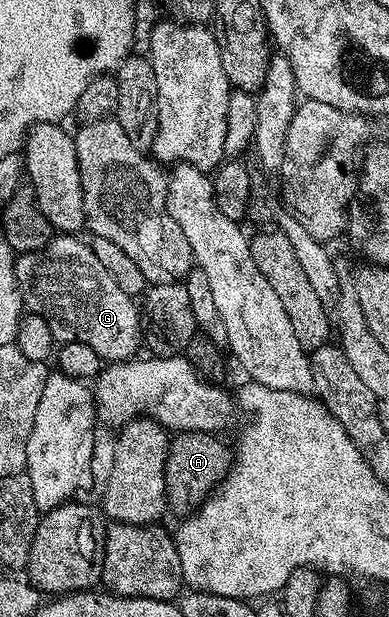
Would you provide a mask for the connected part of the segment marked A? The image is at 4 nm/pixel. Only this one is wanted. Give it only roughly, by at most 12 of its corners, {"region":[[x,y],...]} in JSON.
{"region":[[179,432],[167,449],[170,513],[190,516],[231,471],[222,437]]}

